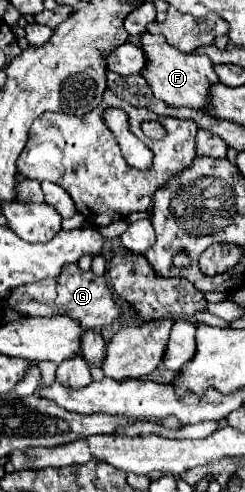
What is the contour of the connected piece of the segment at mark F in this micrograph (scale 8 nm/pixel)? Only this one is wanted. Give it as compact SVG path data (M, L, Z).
M144 33L142 35L142 49L148 53L148 69L144 69L144 77L154 93L154 97L168 107L190 107L194 111L208 109L212 101L210 87L218 83L218 75L214 71L214 65L208 55L196 55L196 53L182 53L180 49L166 43L164 37Z

